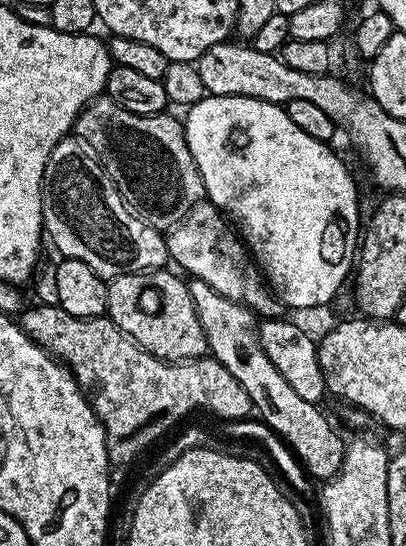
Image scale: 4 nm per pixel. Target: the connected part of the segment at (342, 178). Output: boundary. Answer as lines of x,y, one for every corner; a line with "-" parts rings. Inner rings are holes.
205,94
202,101
198,101
192,107
187,108
188,119
183,120
186,141
190,145
190,153
194,153
194,161
202,173
204,193
207,202
219,207
225,216
234,218
240,222
239,230
246,240
257,264
262,268
271,290
285,304
292,307
320,307
328,303
340,291
344,278
351,276
354,271
354,260
358,255
358,236
362,231
362,215
360,219
360,199
356,196
356,183
348,172
348,167
328,148
329,144
323,139
309,137
290,121
287,110
279,103
267,103
261,99
250,97
238,97
237,95
209,95

